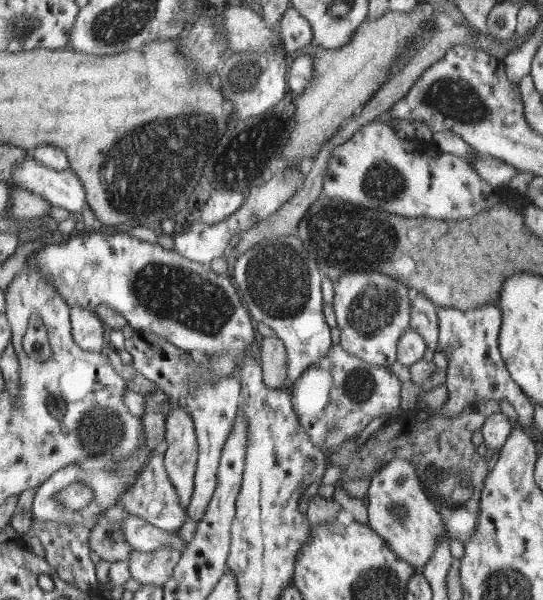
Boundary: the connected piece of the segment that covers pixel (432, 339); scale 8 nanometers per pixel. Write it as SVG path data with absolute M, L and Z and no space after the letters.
M421 294L415 297L412 304L411 327L425 339L427 349L435 350L438 348L437 307Z

